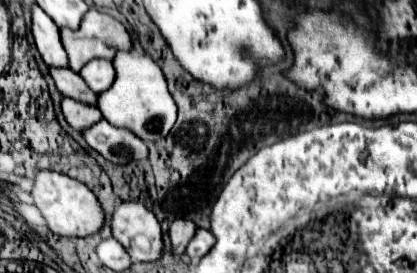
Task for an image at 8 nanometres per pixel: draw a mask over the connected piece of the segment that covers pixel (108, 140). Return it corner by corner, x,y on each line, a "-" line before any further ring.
104,119
92,125
90,129
86,129
82,135
86,143
110,163
124,165
124,163
140,161
148,157
148,147
140,137
136,137
128,129
114,127

